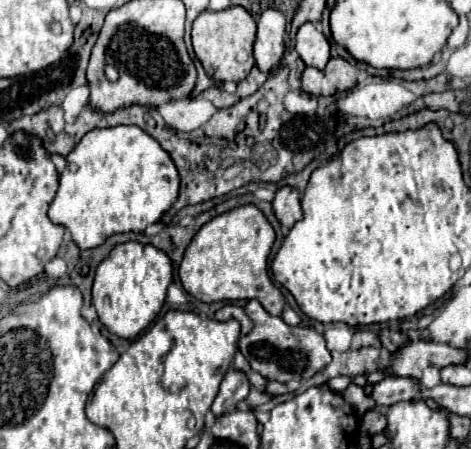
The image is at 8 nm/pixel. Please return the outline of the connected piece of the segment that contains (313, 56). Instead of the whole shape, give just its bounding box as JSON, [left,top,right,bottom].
[296,24,330,70]

